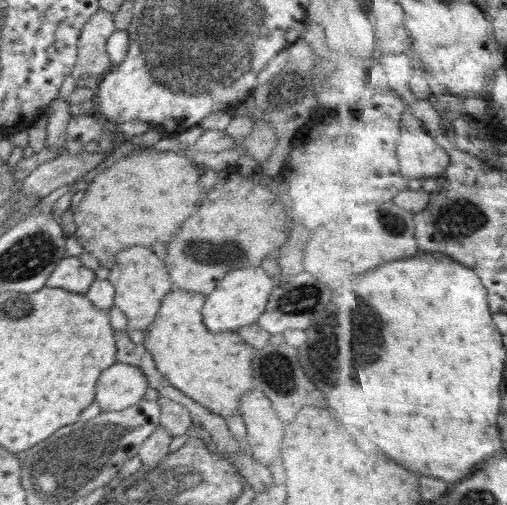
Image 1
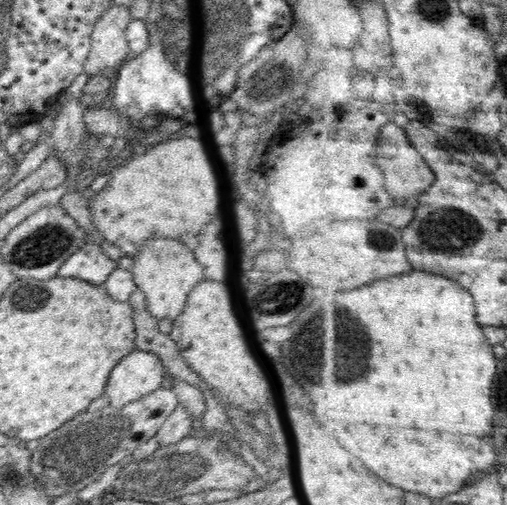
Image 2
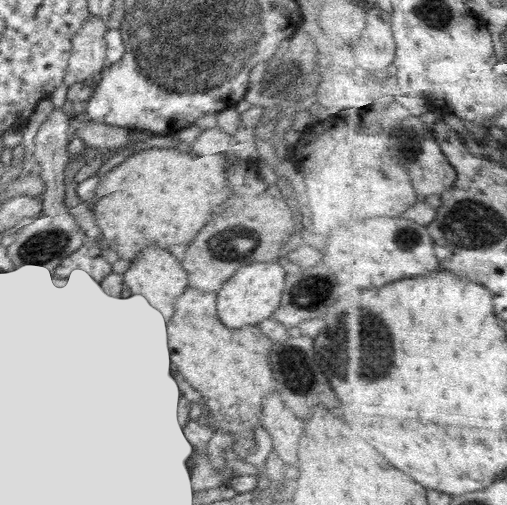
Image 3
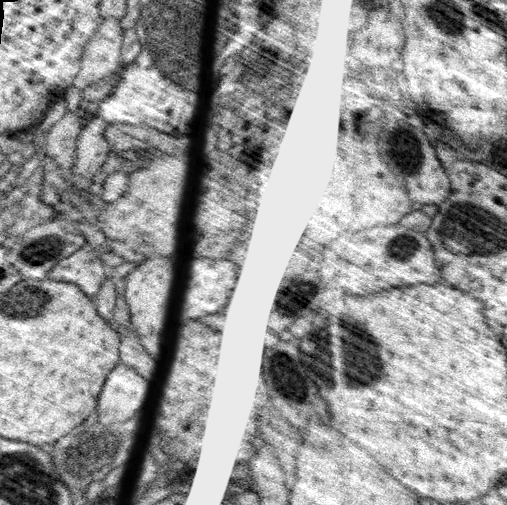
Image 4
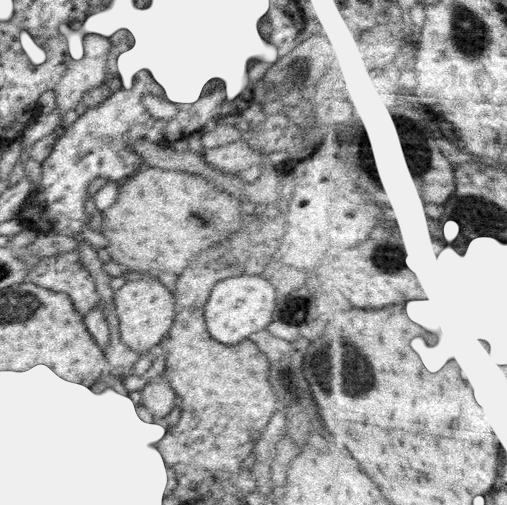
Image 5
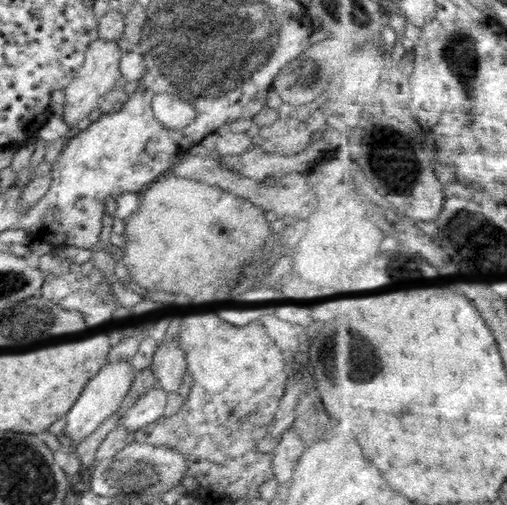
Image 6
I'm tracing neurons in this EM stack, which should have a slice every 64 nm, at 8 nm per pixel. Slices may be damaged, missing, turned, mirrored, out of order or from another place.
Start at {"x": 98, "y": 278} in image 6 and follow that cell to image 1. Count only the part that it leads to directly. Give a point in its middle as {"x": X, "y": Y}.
{"x": 70, "y": 275}

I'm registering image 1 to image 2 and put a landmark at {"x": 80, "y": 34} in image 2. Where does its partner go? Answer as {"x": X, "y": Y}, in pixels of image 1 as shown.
{"x": 69, "y": 46}

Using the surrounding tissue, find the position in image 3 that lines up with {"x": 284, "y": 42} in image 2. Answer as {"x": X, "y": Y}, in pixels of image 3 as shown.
{"x": 292, "y": 41}

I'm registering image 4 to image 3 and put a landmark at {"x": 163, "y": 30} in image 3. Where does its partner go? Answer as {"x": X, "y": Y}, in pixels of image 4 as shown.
{"x": 178, "y": 27}

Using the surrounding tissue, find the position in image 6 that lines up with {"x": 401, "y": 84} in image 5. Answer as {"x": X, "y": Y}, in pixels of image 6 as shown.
{"x": 392, "y": 97}

